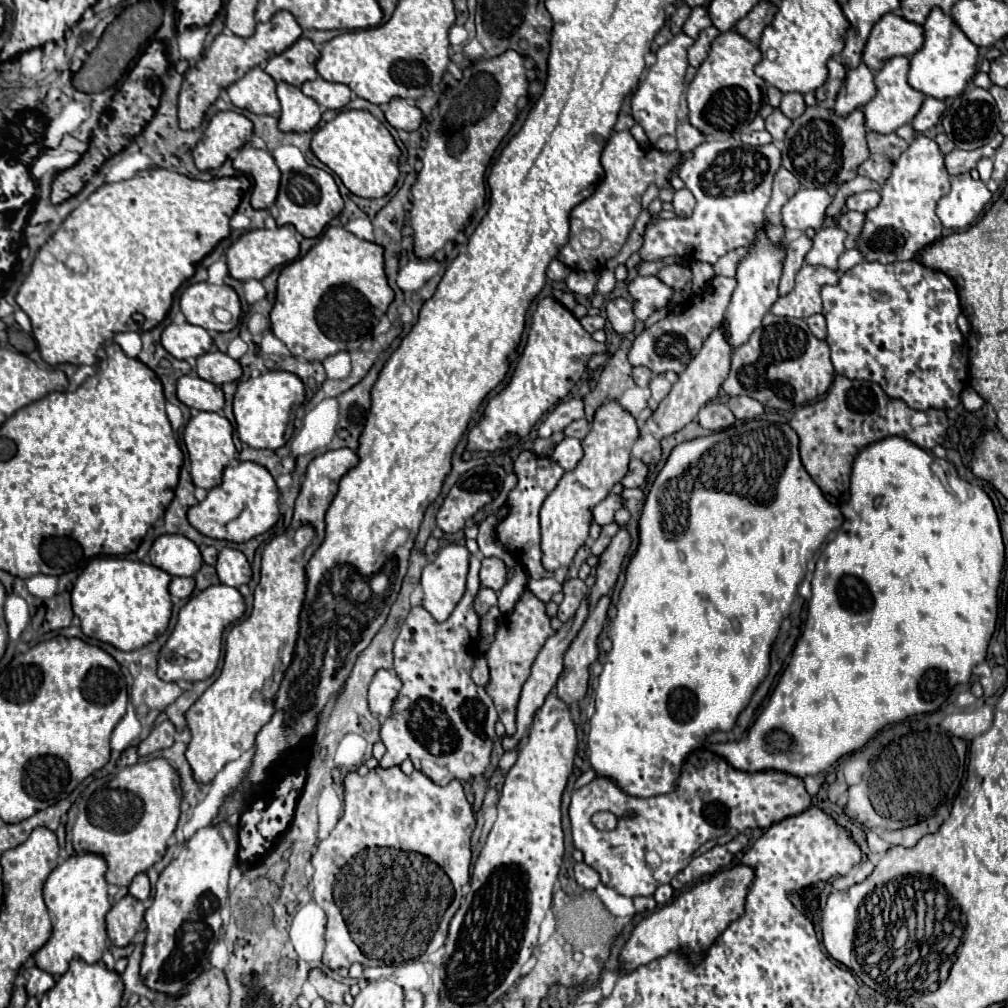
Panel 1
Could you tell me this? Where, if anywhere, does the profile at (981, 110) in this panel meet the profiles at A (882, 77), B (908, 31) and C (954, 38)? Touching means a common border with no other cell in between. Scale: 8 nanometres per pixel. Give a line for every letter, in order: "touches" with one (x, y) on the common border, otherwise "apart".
A: apart
B: apart
C: touches (959, 94)

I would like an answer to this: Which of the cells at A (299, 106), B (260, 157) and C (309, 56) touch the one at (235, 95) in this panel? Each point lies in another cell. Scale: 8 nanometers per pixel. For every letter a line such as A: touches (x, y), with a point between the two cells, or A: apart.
A: touches (277, 97)
B: apart
C: touches (268, 74)

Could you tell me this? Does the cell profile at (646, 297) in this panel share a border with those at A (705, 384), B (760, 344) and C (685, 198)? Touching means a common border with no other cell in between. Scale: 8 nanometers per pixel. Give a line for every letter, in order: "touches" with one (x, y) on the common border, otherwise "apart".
A: apart
B: apart
C: apart

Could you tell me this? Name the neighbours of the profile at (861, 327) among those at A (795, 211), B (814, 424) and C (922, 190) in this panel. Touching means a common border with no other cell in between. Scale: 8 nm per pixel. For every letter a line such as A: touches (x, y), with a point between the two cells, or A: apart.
A: apart
B: touches (890, 396)
C: touches (890, 262)

